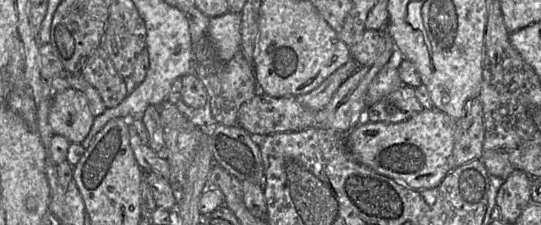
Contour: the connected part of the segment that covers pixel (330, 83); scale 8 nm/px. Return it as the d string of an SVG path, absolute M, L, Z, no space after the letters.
M352 57L330 76L328 76L317 88L307 94L296 96L295 99L302 106L321 110L332 99L338 88L361 66Z

